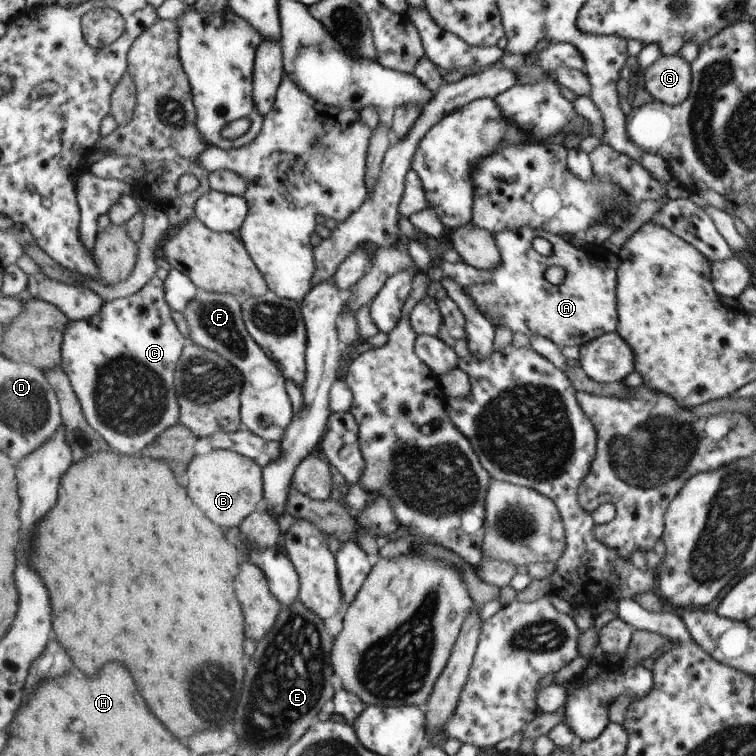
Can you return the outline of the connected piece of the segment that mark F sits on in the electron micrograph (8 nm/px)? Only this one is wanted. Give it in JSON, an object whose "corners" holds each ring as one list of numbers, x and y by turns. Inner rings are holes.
{"corners":[[197,289,196,296,184,308,184,318,189,330,189,339,194,344,220,354,242,374,244,384,240,388,241,425,264,440,280,443,286,426,294,418,294,411,285,389,285,378,274,361,266,356,266,352,246,330,241,303,232,294,216,294]]}

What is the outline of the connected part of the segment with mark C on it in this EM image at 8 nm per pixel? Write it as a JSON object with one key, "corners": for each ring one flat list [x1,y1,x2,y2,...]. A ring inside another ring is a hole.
{"corners":[[154,275,136,294,104,301,102,310,90,320,70,322,63,340,62,370,68,375,88,424,114,450,126,456,145,450,178,422,174,366,180,360,186,339,176,312,168,306,164,282]]}

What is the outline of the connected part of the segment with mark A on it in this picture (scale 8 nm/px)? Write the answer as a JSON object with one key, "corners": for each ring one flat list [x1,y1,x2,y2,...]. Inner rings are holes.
{"corners":[[518,228,518,230,504,230,504,232,494,233,496,248,500,250,502,262,492,268,492,270,480,270,466,263,450,263,444,261,444,264,432,263,432,266,425,271,426,279,442,283,445,279,450,278,460,284,464,294,468,294,476,310,490,321,492,326,506,326,510,332,522,332,526,336,544,336,552,340,560,349,564,347,581,347,583,344,617,330,617,269,621,260,615,254,609,253,606,259,596,258,592,254,583,251,581,248,572,246,567,240,560,235,556,236,546,230,533,228],[534,238,546,238,552,244,553,253,549,256,541,255,534,247,532,241],[551,266,564,267,566,278,558,286,548,282,545,277,547,268]]}

